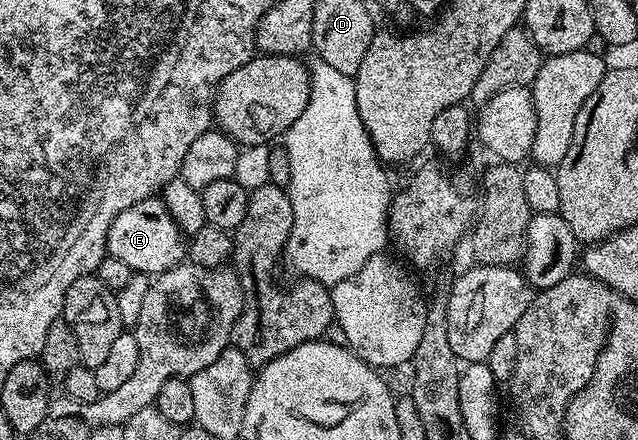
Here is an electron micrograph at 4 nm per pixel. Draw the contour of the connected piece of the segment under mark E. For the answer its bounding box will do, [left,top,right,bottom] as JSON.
[106,197,188,276]

